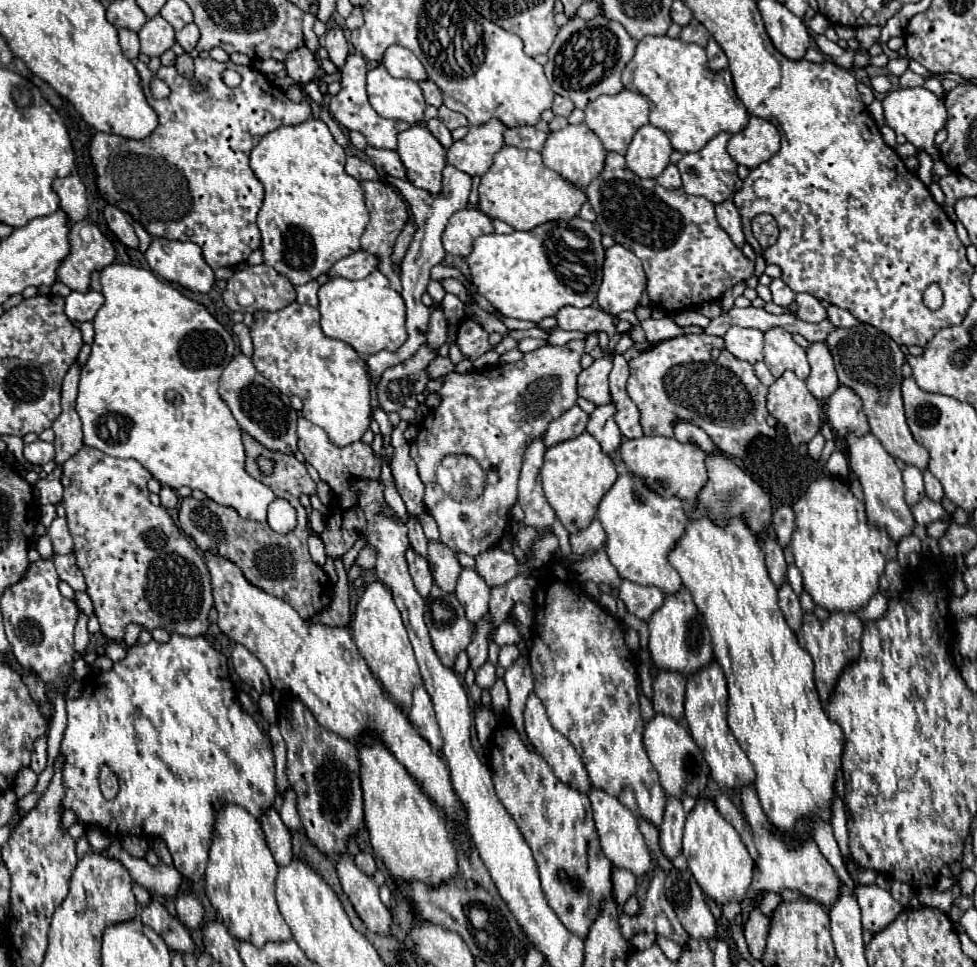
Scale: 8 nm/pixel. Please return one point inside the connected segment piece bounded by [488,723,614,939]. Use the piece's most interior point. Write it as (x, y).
(556, 820)

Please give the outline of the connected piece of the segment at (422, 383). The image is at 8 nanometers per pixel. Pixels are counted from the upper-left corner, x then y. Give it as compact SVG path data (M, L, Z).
M422 345L414 359L408 359L396 367L388 367L382 373L376 393L378 403L386 413L400 411L404 403L418 403L416 395L422 393L428 383L426 363L436 359L436 355L436 351L430 351L426 345Z

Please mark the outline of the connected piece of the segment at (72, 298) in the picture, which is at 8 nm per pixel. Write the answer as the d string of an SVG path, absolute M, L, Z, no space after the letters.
M90 289L86 293L78 293L78 291L72 291L68 297L66 297L66 315L72 319L72 321L92 321L94 315L98 313L98 309L102 307L104 303L104 297L102 293Z

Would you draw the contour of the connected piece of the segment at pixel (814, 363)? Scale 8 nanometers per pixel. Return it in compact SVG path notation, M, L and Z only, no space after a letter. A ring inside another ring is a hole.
M812 343L806 351L810 361L810 375L806 379L808 391L818 399L824 401L838 389L838 377L834 369L834 361L830 359L830 351L826 351L826 343Z

